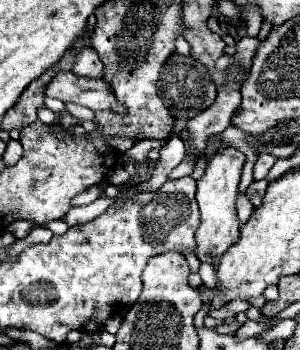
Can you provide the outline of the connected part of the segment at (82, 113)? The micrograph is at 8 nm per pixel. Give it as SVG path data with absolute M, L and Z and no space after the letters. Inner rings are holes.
M65 104L69 114L79 118L79 120L93 120L93 110L87 110L85 106L77 106L77 104Z

